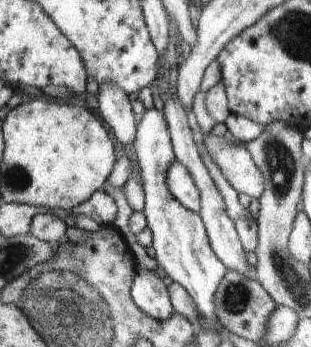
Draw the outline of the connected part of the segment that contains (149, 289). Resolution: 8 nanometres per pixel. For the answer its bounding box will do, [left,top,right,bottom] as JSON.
[133,268,174,322]

